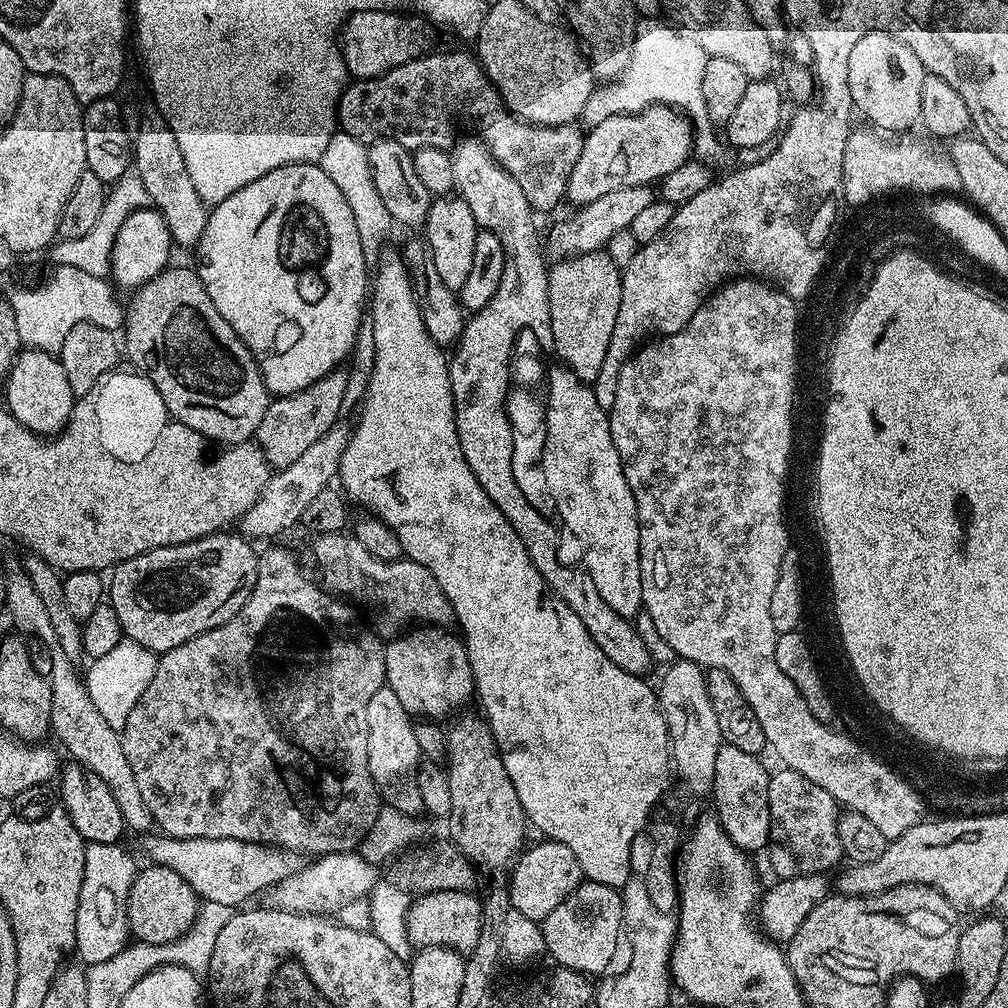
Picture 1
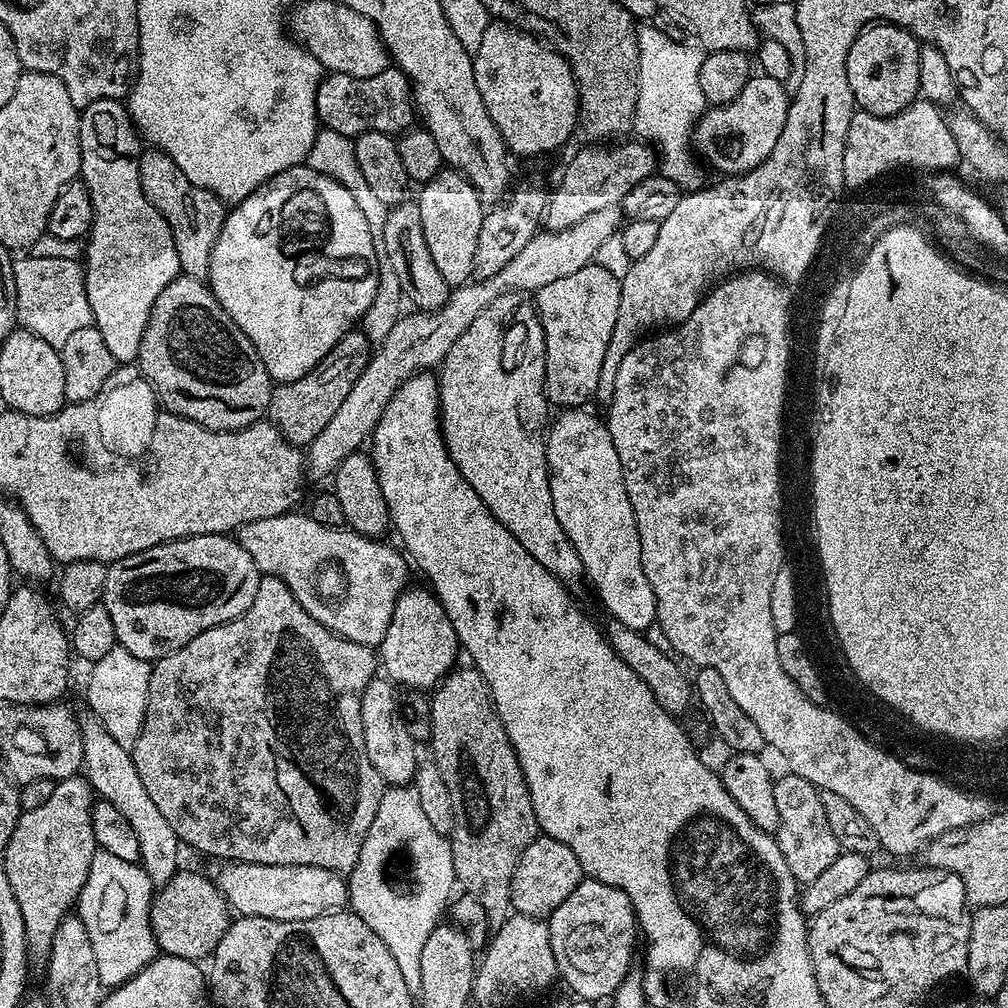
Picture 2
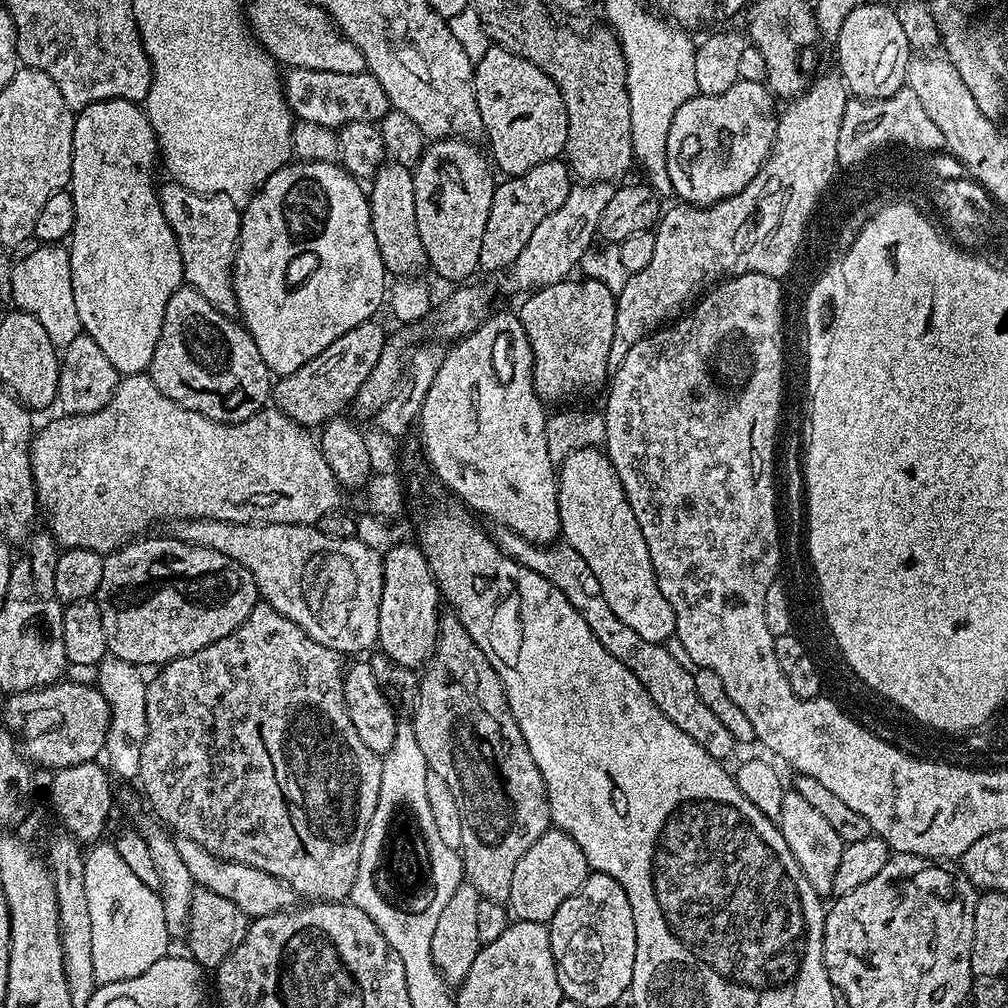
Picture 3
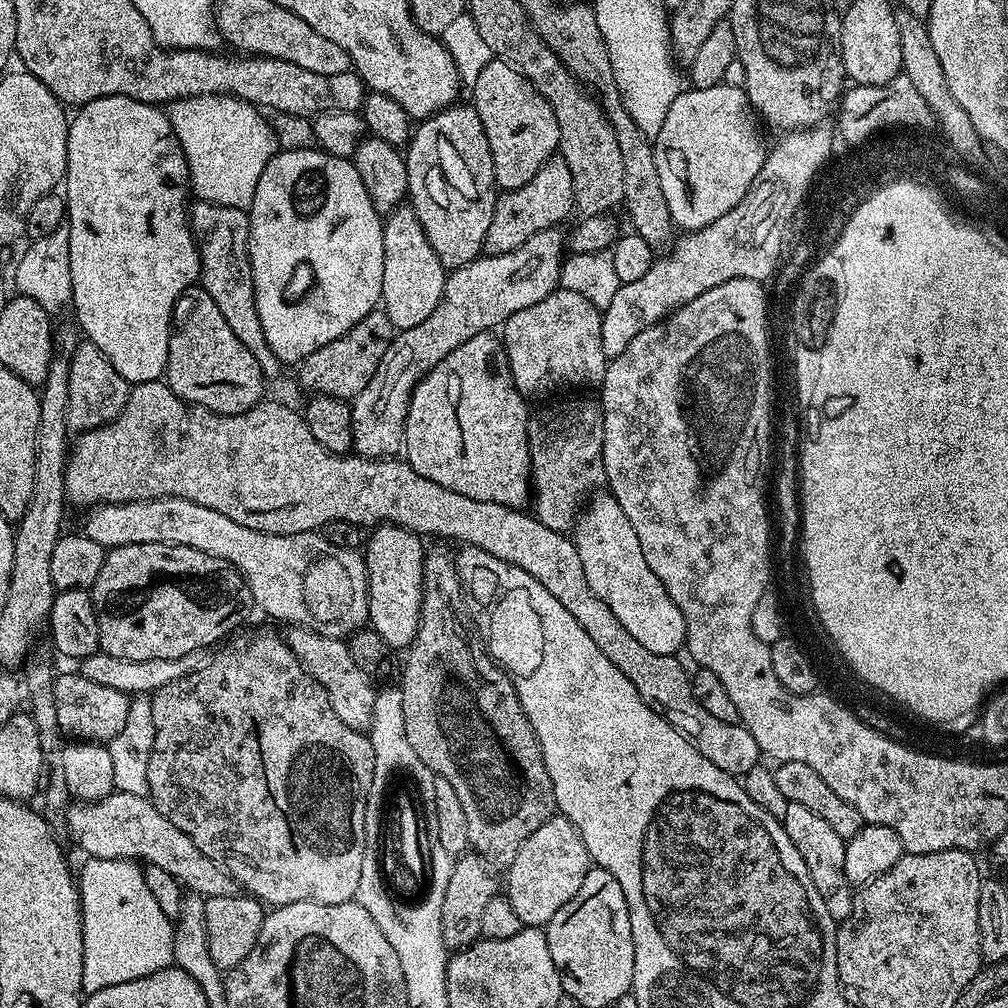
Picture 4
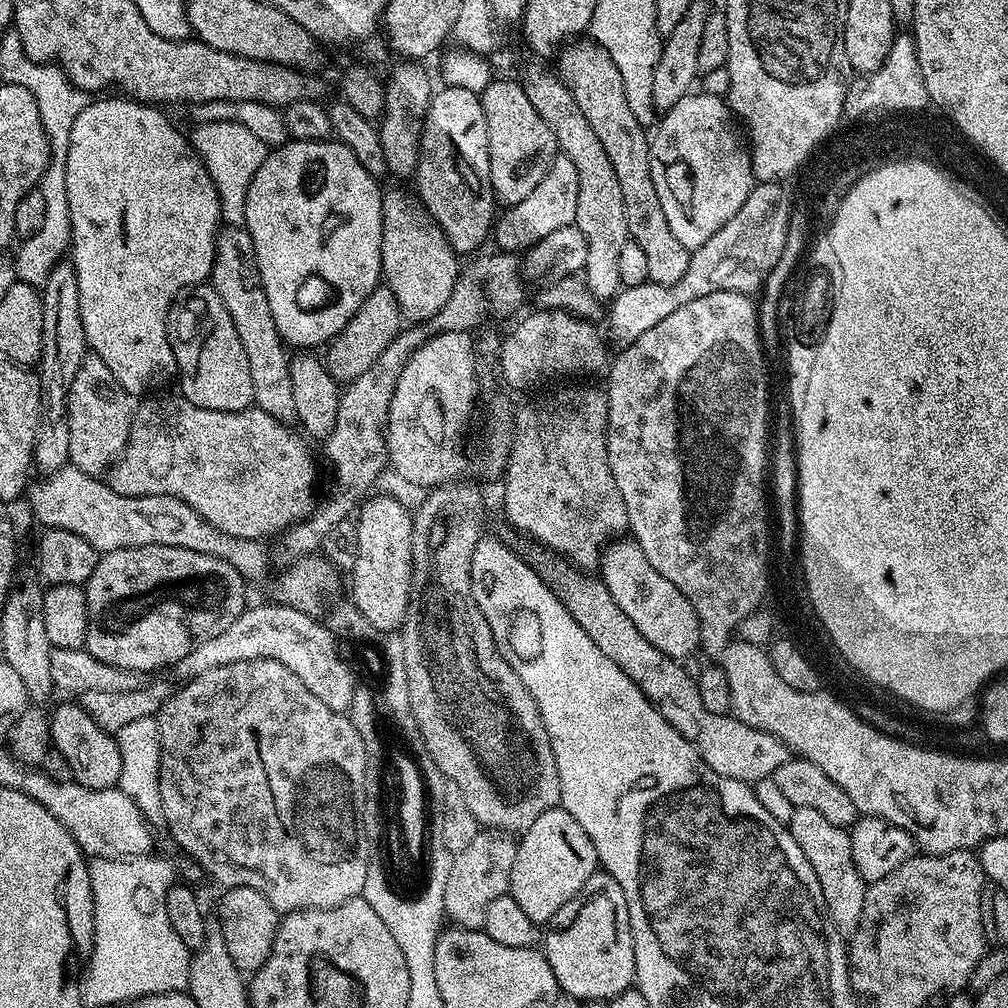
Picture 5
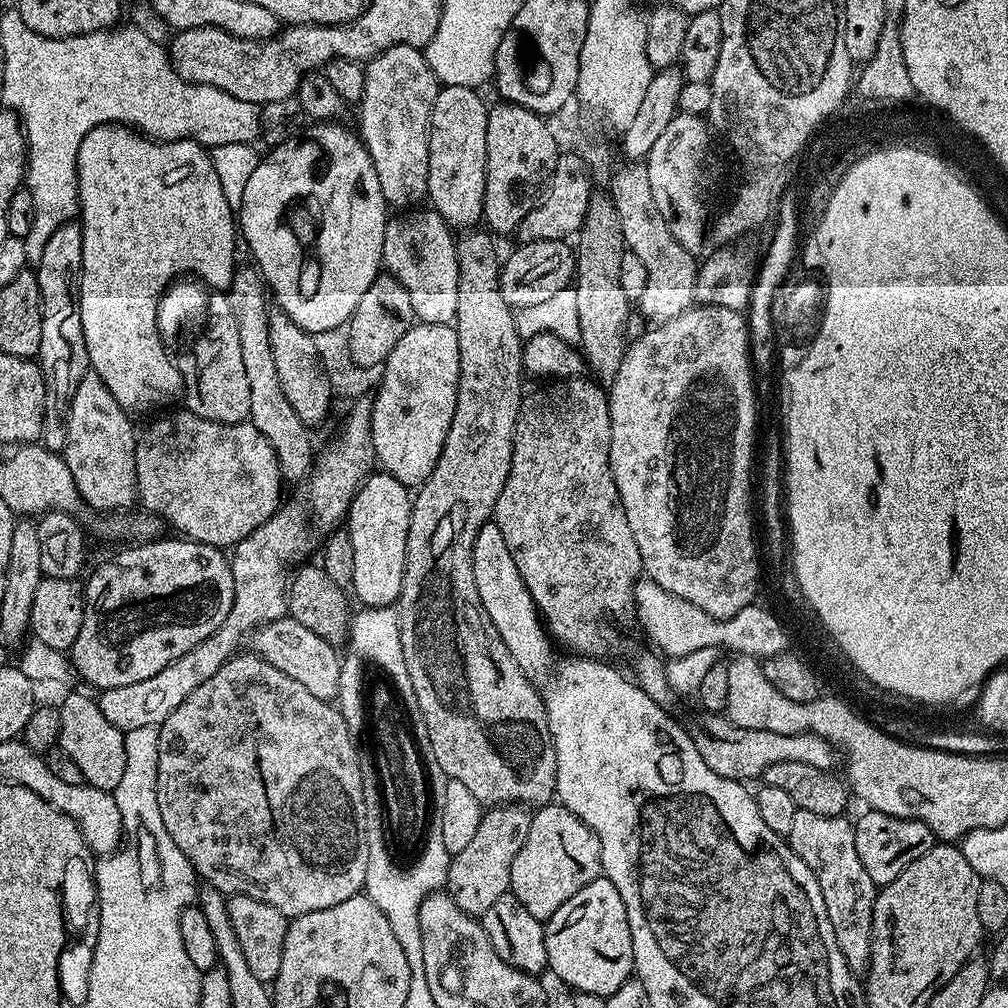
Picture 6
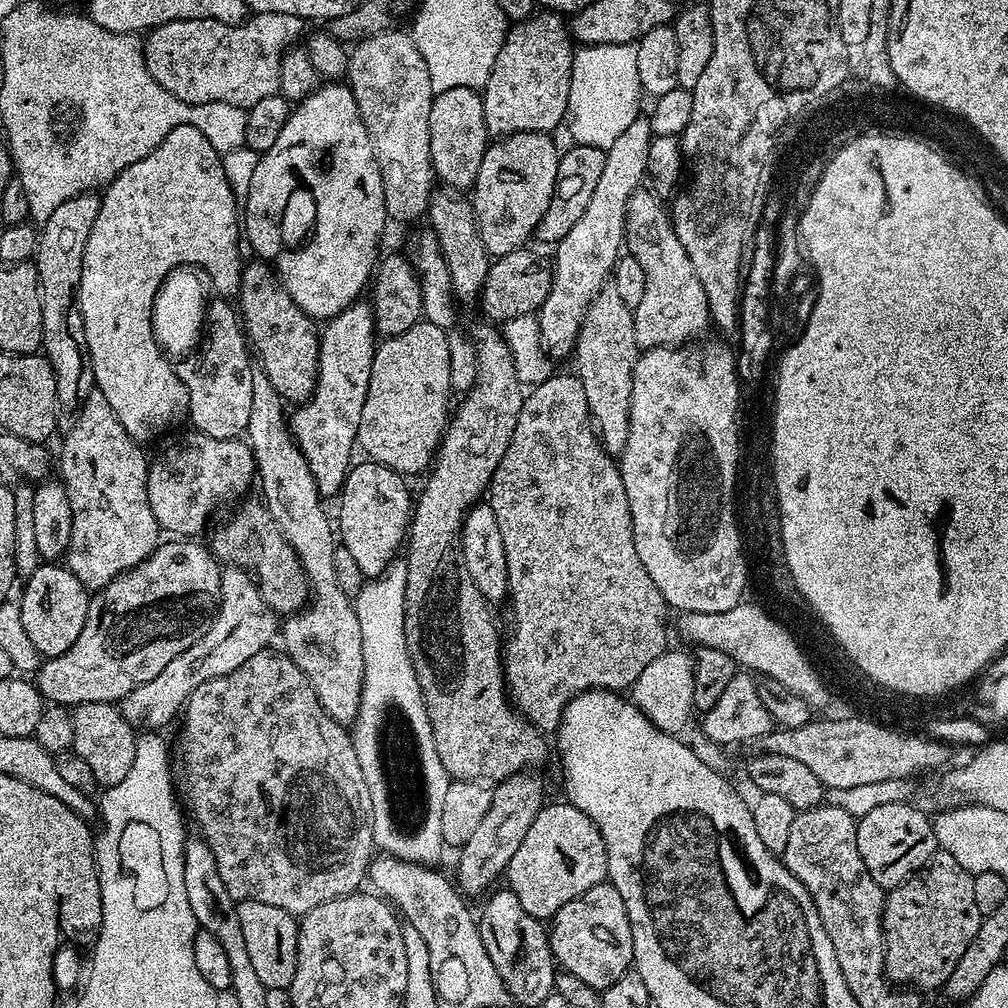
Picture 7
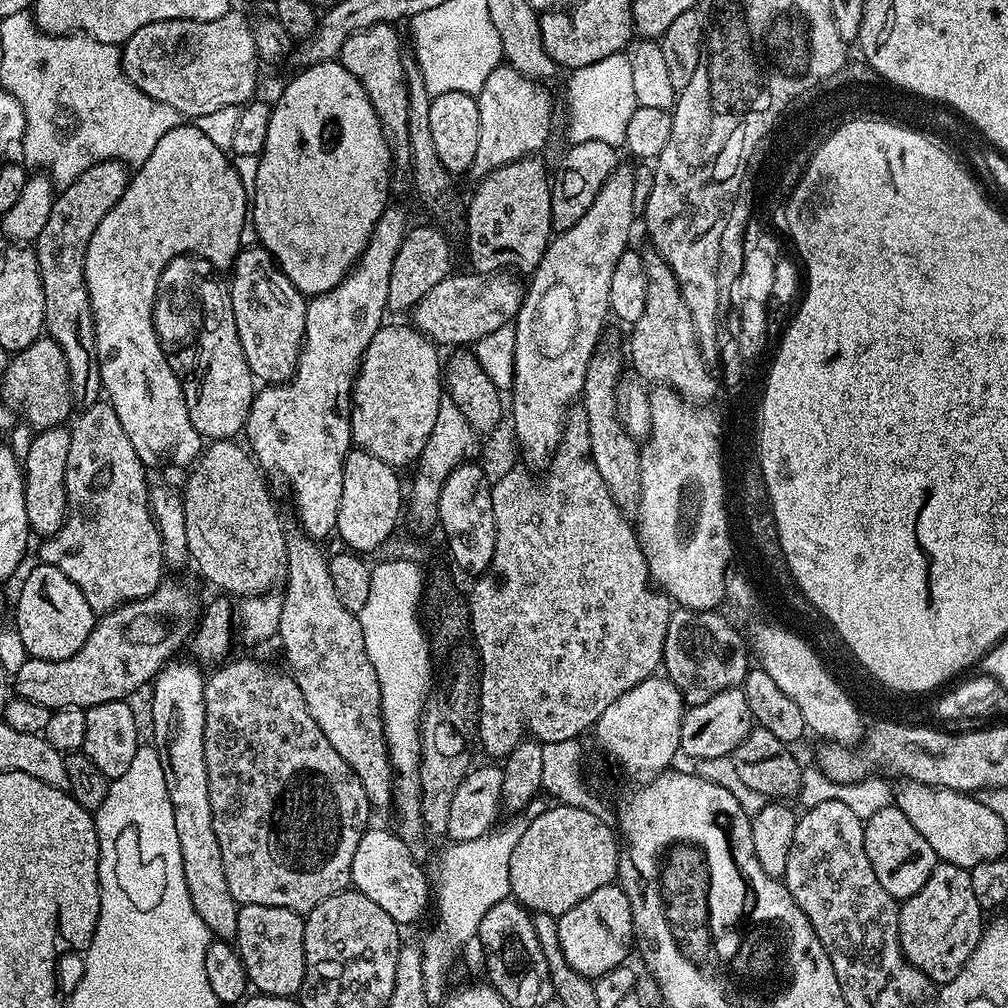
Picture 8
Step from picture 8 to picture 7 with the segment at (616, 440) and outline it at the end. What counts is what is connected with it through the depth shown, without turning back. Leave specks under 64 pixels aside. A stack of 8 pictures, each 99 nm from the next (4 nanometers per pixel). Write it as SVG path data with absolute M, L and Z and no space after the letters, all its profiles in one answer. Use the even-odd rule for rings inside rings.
M605 286L590 302L584 315L574 349L574 372L580 377L582 390L586 390L586 402L596 434L600 437L600 444L613 458L619 457L626 446L630 426L632 371L637 355L634 309L622 302L616 288Z

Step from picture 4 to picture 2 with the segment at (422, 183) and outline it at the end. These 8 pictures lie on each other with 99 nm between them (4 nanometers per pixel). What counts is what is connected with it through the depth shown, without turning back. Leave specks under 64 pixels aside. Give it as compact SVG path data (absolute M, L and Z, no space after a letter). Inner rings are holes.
M441 170L419 189L418 203L422 214L422 231L426 233L426 247L434 258L434 266L450 286L467 284L473 279L474 250L478 247L478 230L486 208L480 203L476 187L461 172Z

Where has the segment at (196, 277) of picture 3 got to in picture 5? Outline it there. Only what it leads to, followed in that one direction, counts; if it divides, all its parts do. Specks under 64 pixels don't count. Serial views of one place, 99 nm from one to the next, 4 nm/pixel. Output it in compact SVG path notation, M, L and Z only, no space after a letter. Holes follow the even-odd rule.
M221 227L216 237L216 261L210 283L218 298L222 298L222 306L226 306L226 314L230 314L230 319L234 321L234 330L238 330L238 338L246 350L246 359L250 362L250 382L254 382L252 399L255 407L270 414L270 418L278 418L278 422L295 425L294 389L290 387L290 352L278 334L278 326L274 326L274 314L270 314L270 302L266 302L254 242L247 228Z

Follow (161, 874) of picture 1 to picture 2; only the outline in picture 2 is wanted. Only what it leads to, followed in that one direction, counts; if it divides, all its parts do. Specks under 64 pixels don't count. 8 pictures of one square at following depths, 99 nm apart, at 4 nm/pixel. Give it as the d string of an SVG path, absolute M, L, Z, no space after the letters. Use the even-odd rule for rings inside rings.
M177 870L170 882L159 885L148 910L155 947L163 955L177 956L197 962L211 957L222 934L226 934L230 923L230 905L215 883L200 872Z

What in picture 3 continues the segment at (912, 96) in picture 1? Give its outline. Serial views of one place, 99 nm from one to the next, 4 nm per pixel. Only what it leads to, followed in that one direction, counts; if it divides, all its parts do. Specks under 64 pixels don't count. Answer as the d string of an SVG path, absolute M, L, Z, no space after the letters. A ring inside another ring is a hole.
M869 2L866 6L858 6L858 10L852 10L846 16L846 22L842 22L842 30L838 30L834 44L836 60L840 63L838 75L853 97L881 100L890 98L899 88L907 85L908 63L914 53L891 3Z

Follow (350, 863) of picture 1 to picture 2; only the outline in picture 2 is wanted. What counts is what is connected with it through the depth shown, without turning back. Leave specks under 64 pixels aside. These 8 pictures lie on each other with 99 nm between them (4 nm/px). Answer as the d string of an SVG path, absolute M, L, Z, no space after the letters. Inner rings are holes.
M224 862L219 865L214 883L240 916L274 918L278 922L309 920L325 912L343 909L348 904L348 885L330 868L314 866L270 866Z

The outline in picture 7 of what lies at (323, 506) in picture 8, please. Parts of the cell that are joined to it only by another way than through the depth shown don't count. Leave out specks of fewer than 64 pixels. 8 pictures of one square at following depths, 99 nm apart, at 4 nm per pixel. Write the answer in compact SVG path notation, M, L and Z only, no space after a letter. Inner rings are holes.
M364 298L343 308L323 325L320 332L316 385L312 395L291 413L290 427L296 445L310 466L310 474L314 474L321 497L335 497L348 477L353 459L352 447L355 449L358 444L358 422L362 422L362 406L366 406L366 390L370 386L370 370L377 343L372 305Z

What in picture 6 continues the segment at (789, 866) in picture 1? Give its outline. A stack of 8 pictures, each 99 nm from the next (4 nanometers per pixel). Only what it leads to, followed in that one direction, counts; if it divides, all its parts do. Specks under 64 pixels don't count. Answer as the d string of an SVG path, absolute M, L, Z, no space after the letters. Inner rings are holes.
M797 808L794 823L790 826L787 836L788 845L810 866L814 878L818 882L818 890L822 890L822 902L826 902L826 914L830 918L830 926L834 926L834 938L838 938L838 950L842 950L842 958L852 971L860 974L868 967L870 958L870 942L872 941L872 919L874 918L874 902L878 885L866 874L866 866L862 866L862 858L858 858L858 846L854 846L854 824L847 815L827 816L813 814L810 810Z

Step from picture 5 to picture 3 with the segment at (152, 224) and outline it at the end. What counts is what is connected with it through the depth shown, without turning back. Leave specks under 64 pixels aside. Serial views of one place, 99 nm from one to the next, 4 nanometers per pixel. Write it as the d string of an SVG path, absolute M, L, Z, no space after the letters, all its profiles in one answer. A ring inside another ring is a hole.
M103 100L79 109L74 126L74 146L72 147L72 179L70 191L74 198L74 230L72 236L76 244L67 245L70 254L70 282L74 286L74 306L78 309L78 318L83 335L94 338L102 354L110 358L114 370L124 376L139 376L147 373L150 362L154 358L154 346L158 346L158 334L162 334L162 318L166 314L166 302L170 302L173 294L184 284L182 270L182 254L178 254L178 242L174 230L170 230L170 222L166 222L166 214L162 214L162 206L157 185L152 185L152 171L158 168L158 149L156 135L139 103L130 100Z

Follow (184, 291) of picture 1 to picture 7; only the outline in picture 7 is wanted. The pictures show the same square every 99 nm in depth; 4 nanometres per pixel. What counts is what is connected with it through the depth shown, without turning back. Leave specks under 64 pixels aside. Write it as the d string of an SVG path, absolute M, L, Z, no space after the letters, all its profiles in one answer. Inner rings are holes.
M212 298L208 302L207 319L204 321L203 326L204 333L202 336L202 346L204 344L204 349L201 350L200 361L198 361L196 364L196 373L193 374L192 380L189 379L187 381L188 385L187 419L189 421L192 420L191 427L195 429L195 431L201 432L202 434L206 434L210 438L230 438L231 440L235 440L237 438L243 437L245 433L247 433L248 431L248 423L250 422L250 405L252 404L252 397L254 391L254 382L252 381L252 370L254 367L254 360L253 357L250 355L250 345L245 337L244 329L241 325L237 309L233 307L233 305L231 308L231 306L228 305L227 303L231 304L227 299L224 298Z

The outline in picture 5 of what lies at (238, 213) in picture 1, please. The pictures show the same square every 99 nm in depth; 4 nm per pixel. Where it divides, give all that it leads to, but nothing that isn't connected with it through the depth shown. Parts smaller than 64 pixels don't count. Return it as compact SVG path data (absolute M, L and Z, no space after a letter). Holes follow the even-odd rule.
M335 138L289 139L261 160L258 174L252 176L250 190L246 192L243 227L252 236L266 302L270 302L274 326L278 326L285 345L296 350L312 350L315 344L324 346L335 340L362 302L381 283L383 198L380 183Z

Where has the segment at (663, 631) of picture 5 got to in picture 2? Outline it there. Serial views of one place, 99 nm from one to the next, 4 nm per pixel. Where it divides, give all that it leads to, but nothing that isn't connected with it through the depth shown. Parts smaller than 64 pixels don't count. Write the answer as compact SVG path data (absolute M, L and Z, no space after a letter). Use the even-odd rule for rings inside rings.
M580 406L561 411L561 416L553 422L552 429L546 435L548 485L554 502L554 514L558 514L562 530L566 530L578 558L582 558L584 576L596 587L596 596L604 603L605 610L609 612L607 615L644 632L656 624L656 599L642 570L642 546L634 506L630 506L630 498L626 494L622 462L618 458L618 450L614 450L607 423L601 417L599 420L594 413L584 411L588 410Z

